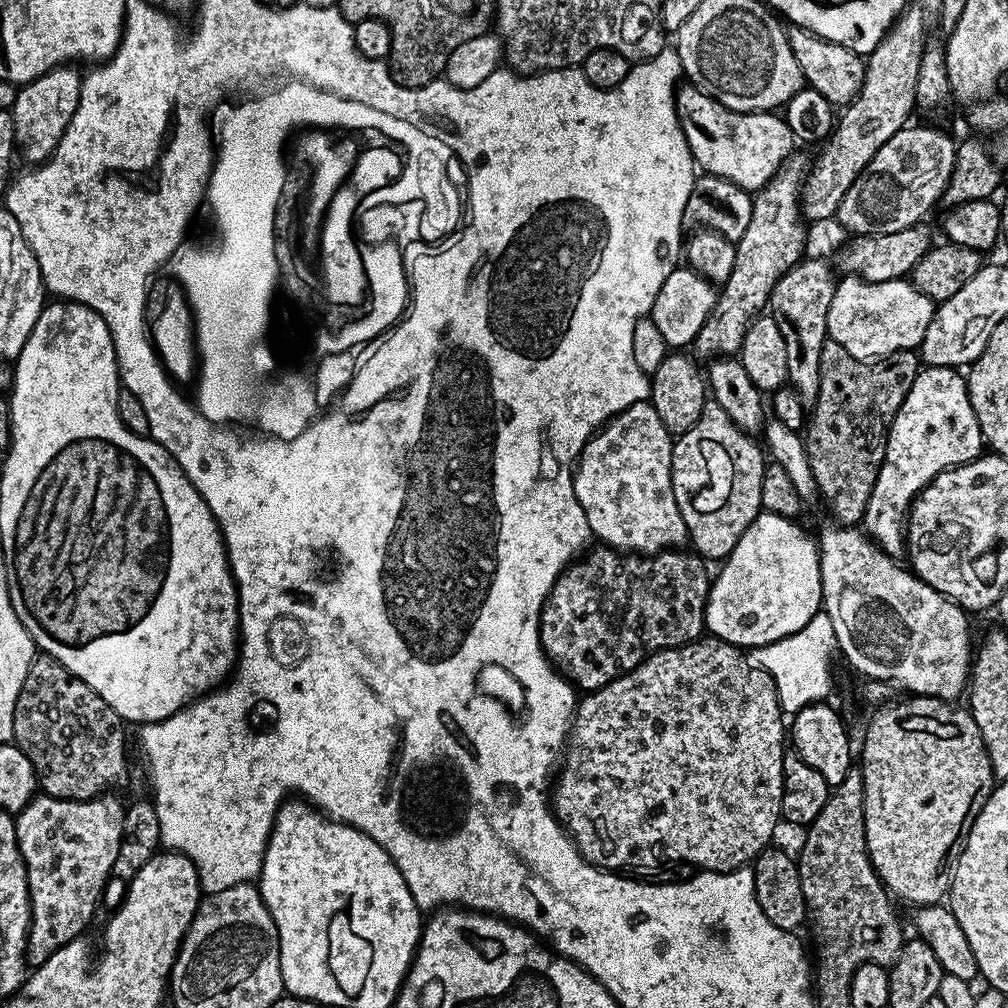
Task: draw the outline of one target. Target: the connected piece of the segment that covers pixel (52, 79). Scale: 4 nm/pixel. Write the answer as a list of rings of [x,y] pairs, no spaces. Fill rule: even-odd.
[[[79,67],[51,68],[17,91],[16,101],[10,109],[12,129],[16,135],[19,159],[21,156],[22,159],[29,160],[29,165],[39,166],[51,158],[58,142],[64,137],[66,126],[70,126],[70,118],[74,118],[74,110],[78,110],[82,72],[76,68]]]

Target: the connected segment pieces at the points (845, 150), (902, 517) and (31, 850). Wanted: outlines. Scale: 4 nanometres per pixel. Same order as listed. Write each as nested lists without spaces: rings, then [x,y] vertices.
[[[909,6],[901,12],[900,17],[894,21],[891,30],[878,42],[878,46],[868,53],[865,61],[863,88],[851,104],[847,105],[844,114],[837,119],[832,133],[829,135],[824,148],[817,154],[816,160],[811,161],[808,174],[804,177],[800,207],[805,221],[835,217],[838,206],[846,191],[853,185],[854,179],[869,165],[878,150],[909,123],[909,116],[916,108],[916,90],[918,69],[922,66],[924,44],[930,39],[930,25],[924,16],[924,11],[918,6]]]
[[[921,367],[914,378],[914,386],[910,386],[910,394],[904,396],[902,406],[888,428],[886,454],[878,470],[878,478],[874,482],[874,490],[870,494],[870,502],[866,506],[862,521],[863,531],[887,556],[900,558],[905,555],[908,510],[921,490],[946,469],[956,468],[959,464],[968,464],[976,459],[985,447],[974,406],[968,397],[968,381],[958,373],[956,368]]]
[[[37,794],[20,812],[15,813],[16,837],[26,866],[32,903],[28,927],[26,959],[35,966],[50,954],[62,950],[92,920],[96,904],[101,903],[105,884],[112,876],[114,858],[122,842],[125,805],[116,794],[94,800],[63,800]]]

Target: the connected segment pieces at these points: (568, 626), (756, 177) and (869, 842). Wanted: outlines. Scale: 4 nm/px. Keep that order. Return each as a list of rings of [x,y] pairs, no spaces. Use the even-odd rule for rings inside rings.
[[[596,546],[596,549],[594,548],[583,558],[577,559],[564,569],[564,573],[556,580],[556,585],[552,588],[548,601],[544,603],[544,609],[540,611],[540,644],[544,647],[544,653],[551,660],[552,667],[584,694],[596,692],[602,686],[606,686],[623,676],[624,673],[634,670],[653,652],[660,652],[663,648],[680,648],[684,644],[691,644],[701,639],[706,632],[704,615],[706,614],[706,602],[708,601],[708,589],[710,587],[710,572],[708,576],[707,570],[704,569],[706,567],[705,561],[697,556],[695,551],[665,550],[655,554],[640,555],[621,552],[607,546]]]
[[[690,83],[677,89],[676,112],[697,167],[707,175],[724,177],[749,192],[764,188],[796,146],[795,136],[781,115],[732,111]]]
[[[912,694],[907,698],[909,700],[900,700],[897,704],[885,703],[873,711],[876,713],[868,720],[868,729],[864,732],[864,745],[861,748],[859,745],[858,748],[858,772],[860,768],[861,774],[864,775],[862,815],[866,830],[866,846],[868,847],[868,857],[872,860],[873,870],[877,872],[884,887],[897,901],[905,900],[906,903],[912,904],[911,906],[936,906],[952,891],[952,876],[956,872],[956,863],[982,806],[988,801],[988,795],[992,793],[994,777],[990,766],[990,754],[986,754],[982,734],[978,734],[978,726],[967,707],[957,706],[947,700],[937,700],[934,696]]]

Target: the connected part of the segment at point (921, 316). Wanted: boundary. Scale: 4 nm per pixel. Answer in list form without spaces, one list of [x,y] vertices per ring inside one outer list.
[[[845,275],[837,283],[828,311],[828,335],[859,360],[879,360],[898,350],[916,350],[932,321],[934,302],[907,279],[865,282]]]

